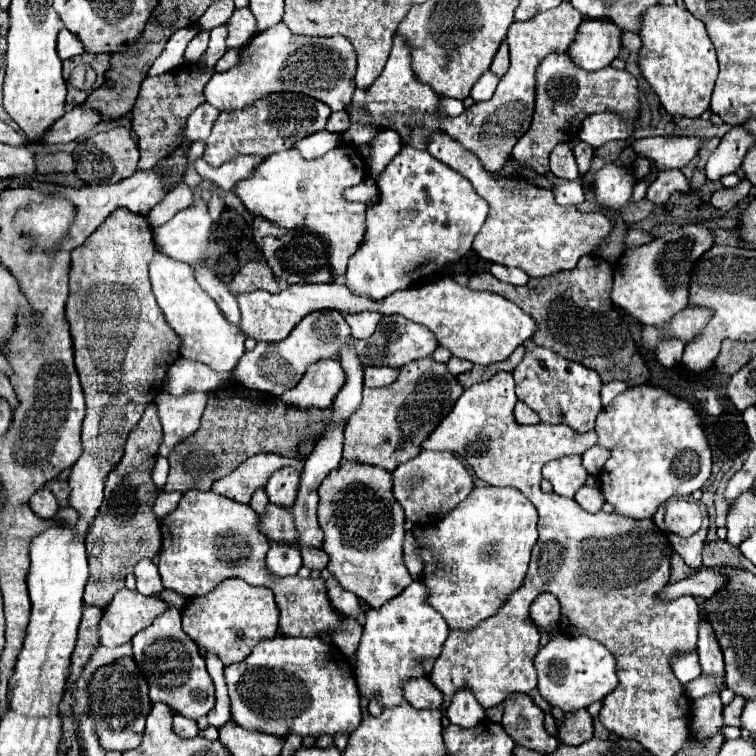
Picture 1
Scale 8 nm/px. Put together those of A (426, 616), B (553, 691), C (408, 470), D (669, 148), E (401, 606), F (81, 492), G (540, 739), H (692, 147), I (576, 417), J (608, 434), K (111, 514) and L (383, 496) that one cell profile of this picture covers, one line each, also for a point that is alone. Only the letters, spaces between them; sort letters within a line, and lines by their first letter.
A E
B
C
D H
F
G
I
J
K
L

